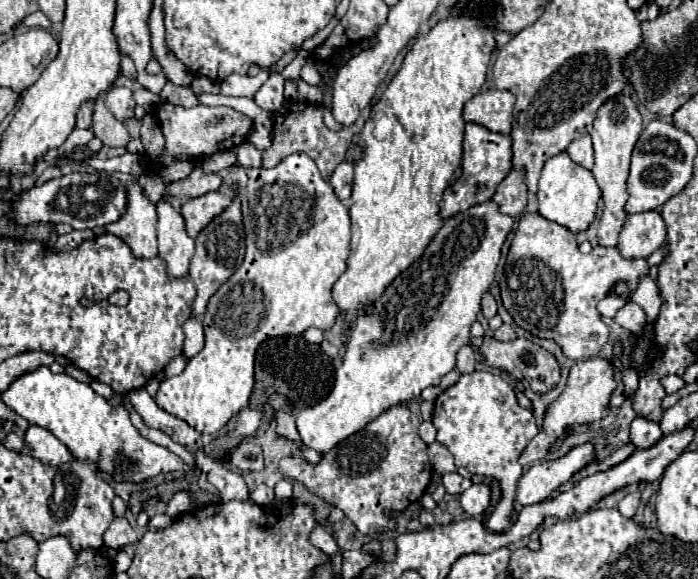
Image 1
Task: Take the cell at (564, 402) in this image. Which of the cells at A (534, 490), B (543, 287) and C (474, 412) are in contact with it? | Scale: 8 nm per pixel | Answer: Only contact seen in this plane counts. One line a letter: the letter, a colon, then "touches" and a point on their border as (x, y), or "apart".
A: touches (535, 462)
B: touches (585, 359)
C: touches (525, 448)

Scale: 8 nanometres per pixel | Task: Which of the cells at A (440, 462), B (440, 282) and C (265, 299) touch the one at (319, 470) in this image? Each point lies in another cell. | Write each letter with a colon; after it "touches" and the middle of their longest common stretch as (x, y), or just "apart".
A: touches (429, 458)
B: touches (364, 425)
C: apart

